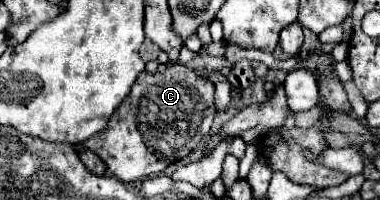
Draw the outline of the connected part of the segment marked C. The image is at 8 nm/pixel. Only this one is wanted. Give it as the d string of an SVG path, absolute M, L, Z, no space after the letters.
M172 64L166 72L142 72L110 118L108 130L82 142L82 148L92 150L118 180L144 180L188 156L210 132L214 110L214 84L192 68Z

